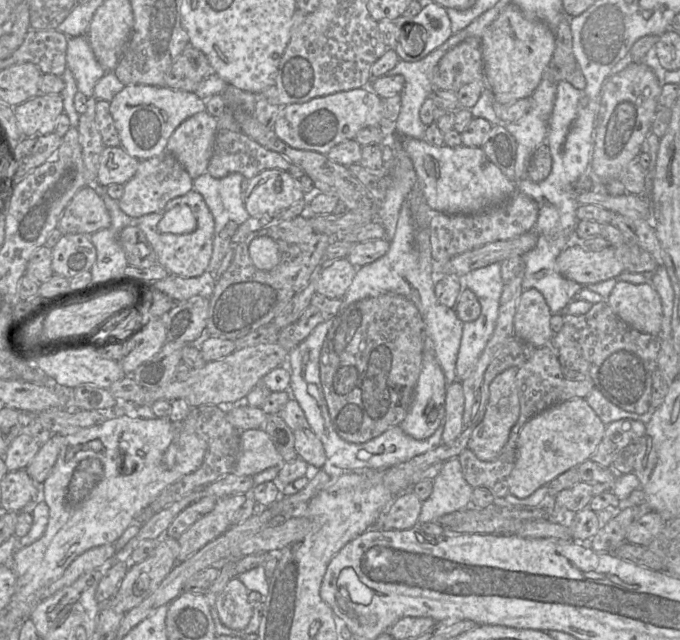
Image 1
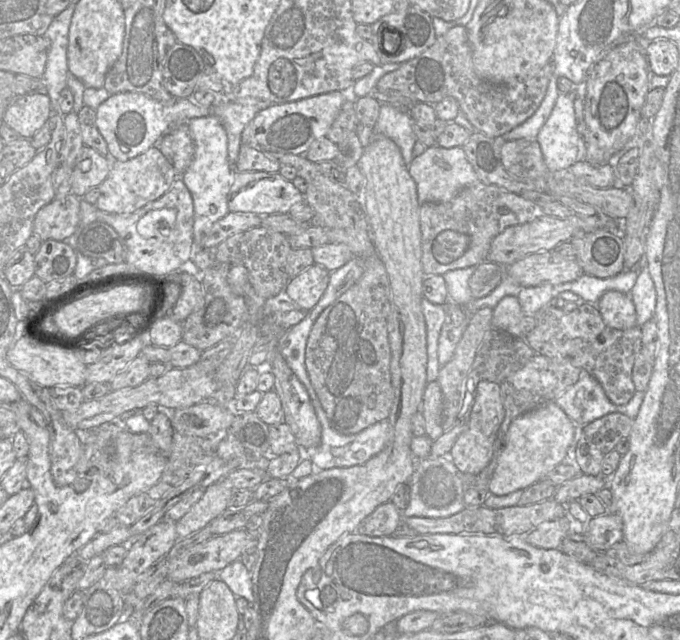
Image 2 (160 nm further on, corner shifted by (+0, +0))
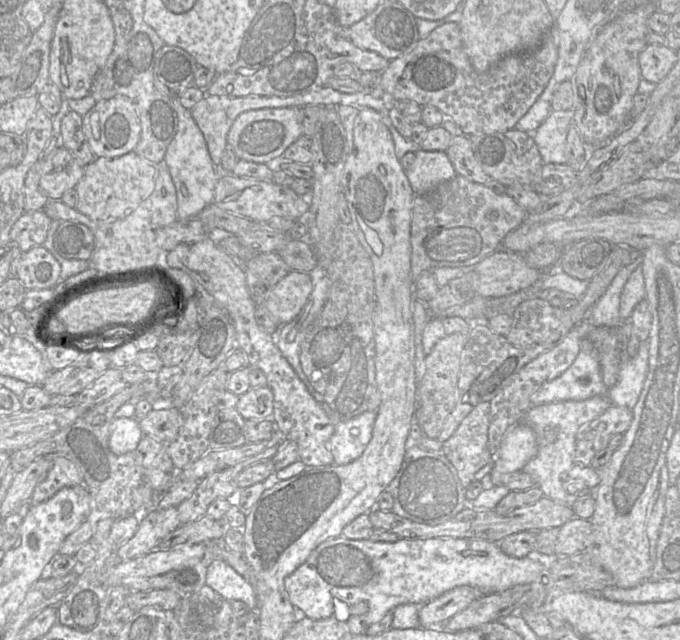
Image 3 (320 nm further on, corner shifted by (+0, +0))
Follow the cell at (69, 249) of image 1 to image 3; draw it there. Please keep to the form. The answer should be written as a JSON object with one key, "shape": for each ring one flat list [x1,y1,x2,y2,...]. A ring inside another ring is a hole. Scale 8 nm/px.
{"shape":[[44,246,23,252,12,261,12,275,27,290,53,288,60,281,61,266]]}

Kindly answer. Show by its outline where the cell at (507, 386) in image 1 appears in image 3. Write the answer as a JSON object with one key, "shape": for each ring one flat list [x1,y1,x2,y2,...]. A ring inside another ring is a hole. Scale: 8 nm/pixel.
{"shape":[[481,402,462,420,454,434,442,443,442,453,457,471,464,487,474,481,488,479,494,460,488,450,488,429,490,424,490,402]]}

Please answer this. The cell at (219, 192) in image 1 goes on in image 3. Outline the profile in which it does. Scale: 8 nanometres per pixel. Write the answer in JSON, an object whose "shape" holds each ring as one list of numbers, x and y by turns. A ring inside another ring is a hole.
{"shape":[[170,99,177,112,178,129,167,147,164,162,176,188,177,218,191,219,207,205,213,203,215,186,222,170,220,166,213,164,203,133,193,119,190,110,183,107,179,99]]}

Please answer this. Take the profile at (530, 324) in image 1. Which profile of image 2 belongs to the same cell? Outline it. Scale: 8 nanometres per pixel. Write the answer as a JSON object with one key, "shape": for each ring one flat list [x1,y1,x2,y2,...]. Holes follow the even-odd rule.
{"shape":[[515,296,504,297,493,309,492,326,515,337,525,339,535,327,534,316,525,316]]}

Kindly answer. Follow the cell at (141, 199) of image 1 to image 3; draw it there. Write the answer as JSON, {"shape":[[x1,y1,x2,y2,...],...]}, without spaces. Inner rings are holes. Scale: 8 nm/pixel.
{"shape":[[134,151,116,158,97,157,84,168,84,174,74,189,78,200,75,209,96,223,113,223,132,213,155,188,157,164,140,157]]}

